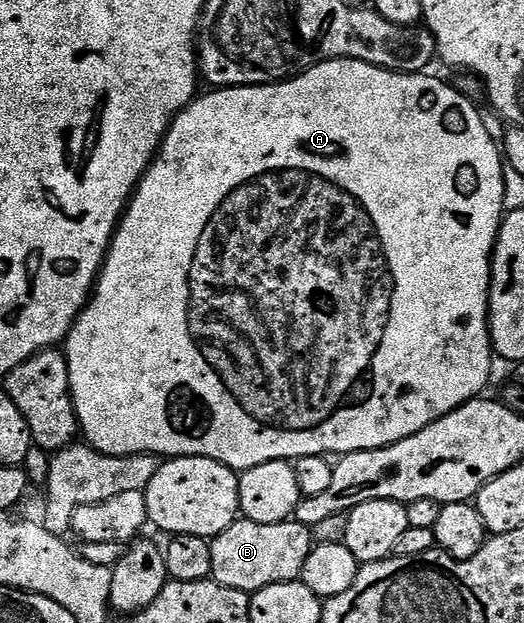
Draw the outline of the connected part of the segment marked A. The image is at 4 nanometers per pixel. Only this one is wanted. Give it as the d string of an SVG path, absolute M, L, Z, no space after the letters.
M337 58L337 59L336 59L336 60L332 60L332 61L331 61L331 62L318 62L318 63L317 63L317 64L315 64L315 66L311 66L311 67L310 67L310 69L308 69L308 70L303 70L303 71L302 71L302 73L300 73L300 74L296 74L296 75L294 75L294 77L292 77L292 78L288 78L288 79L286 79L286 81L285 81L285 82L272 82L272 83L269 83L269 84L267 84L267 85L264 85L264 86L227 86L227 87L225 87L225 88L214 88L214 89L211 89L211 90L210 90L210 91L209 91L209 92L206 92L206 93L210 93L210 94L206 94L206 95L204 95L204 94L205 94L205 93L203 93L203 94L202 94L202 95L201 95L201 96L198 96L198 97L195 97L195 99L194 99L194 101L193 101L193 102L191 102L191 103L190 103L190 105L188 105L188 106L186 106L186 107L184 107L184 108L183 108L183 109L182 109L182 110L181 110L181 111L180 111L180 112L179 112L179 114L178 114L178 115L177 115L177 116L176 116L176 117L175 117L175 118L174 118L174 122L173 122L173 123L172 123L172 124L171 124L171 125L170 125L170 129L169 129L169 130L167 130L167 131L166 131L166 137L165 137L165 138L163 138L163 140L162 140L162 144L161 144L161 147L160 147L160 149L159 149L159 151L158 151L158 153L157 153L157 154L155 154L155 156L154 156L154 161L153 161L153 162L151 162L151 163L150 163L150 166L149 166L149 167L148 167L148 168L147 168L147 169L146 169L146 175L144 175L144 177L143 177L143 178L142 178L142 179L140 179L140 181L139 181L139 182L138 182L138 187L136 187L136 188L135 188L135 190L134 190L134 192L133 192L133 195L132 195L132 197L131 197L131 200L130 200L130 204L129 204L129 206L127 206L127 207L126 207L126 213L125 213L125 214L123 214L123 216L122 216L122 221L121 221L121 222L119 222L119 223L118 223L118 231L116 231L116 232L115 232L115 233L114 233L114 239L112 239L112 241L110 241L110 251L108 251L108 252L107 252L107 253L106 253L106 260L105 260L105 262L103 262L103 264L102 264L102 273L101 273L101 274L99 274L99 275L98 275L98 280L97 280L97 282L95 282L95 283L94 283L94 292L93 292L93 294L91 294L91 295L90 295L90 300L89 300L89 302L87 302L87 303L86 303L86 307L84 307L84 309L83 309L83 310L82 310L82 313L81 313L81 314L79 314L79 315L78 315L78 319L76 319L76 321L75 321L75 322L74 322L74 327L73 327L73 328L71 328L71 330L70 330L70 332L69 332L69 334L67 334L67 335L66 335L66 337L65 337L65 339L64 339L64 353L65 353L65 355L66 355L66 363L67 363L67 364L68 364L68 372L69 372L69 373L70 373L70 394L71 394L71 395L72 395L72 396L73 396L73 397L74 397L74 411L76 411L76 413L77 413L77 414L78 414L78 417L79 417L79 419L82 419L82 420L84 420L84 426L85 426L85 429L86 429L86 426L87 426L87 428L88 428L88 429L90 429L90 430L98 430L98 442L97 442L97 441L96 441L96 449L97 449L97 451L98 451L98 453L99 453L99 454L107 454L107 455L108 455L108 456L128 456L128 455L129 455L129 454L156 454L156 455L159 455L159 456L165 456L165 457L166 457L166 458L167 458L167 459L172 459L172 458L207 458L207 459L208 459L208 460L216 460L216 461L217 461L217 462L219 462L219 463L220 463L220 464L224 464L224 465L225 465L225 466L226 466L226 467L228 467L228 469L230 469L230 470L232 470L232 471L235 471L235 472L241 472L241 471L243 471L243 470L251 470L251 469L252 469L252 468L256 468L256 467L257 467L257 466L259 466L259 465L260 465L260 464L268 464L268 463L269 463L269 462L281 462L281 461L283 461L283 460L297 460L297 459L300 459L300 458L303 458L303 457L304 457L304 456L316 456L316 455L317 455L317 454L321 454L321 455L322 455L322 454L324 454L324 453L326 453L326 452L338 452L338 453L340 453L340 454L343 454L343 455L344 455L344 454L354 454L354 453L356 453L356 452L357 452L357 451L358 451L358 450L378 450L378 449L379 449L379 448L380 448L380 447L382 447L382 446L390 446L390 445L391 445L391 444L392 444L392 443L394 443L394 442L399 442L399 441L400 441L400 440L404 440L404 439L405 439L405 438L407 438L407 437L408 437L408 436L412 436L412 435L413 435L413 434L415 434L415 433L416 433L416 432L420 432L420 431L421 431L421 430L422 430L422 429L423 429L423 428L424 428L424 427L425 427L425 426L427 426L427 425L428 425L428 424L432 424L432 423L433 423L433 422L435 422L435 421L436 421L436 420L440 420L440 419L441 419L441 418L443 418L443 417L444 417L444 415L445 415L445 414L447 414L447 413L448 413L448 412L452 412L452 411L453 411L453 410L455 410L455 409L456 409L456 408L460 408L460 407L461 407L461 406L462 406L462 405L463 405L463 404L465 404L465 402L471 402L471 401L472 401L472 399L474 399L474 398L476 398L476 397L479 397L479 395L481 395L481 394L482 394L482 393L483 393L483 391L485 391L485 390L482 390L482 389L484 389L484 388L485 388L485 386L486 386L486 385L488 385L488 384L489 384L489 382L490 382L490 358L491 358L491 359L492 359L492 347L491 347L491 345L490 345L490 264L491 264L491 261L492 261L492 255L493 255L493 252L494 252L494 245L496 245L496 244L497 244L497 242L498 242L498 230L499 230L499 229L500 229L500 228L501 228L501 226L502 226L502 220L503 220L503 217L504 217L504 211L505 211L505 210L506 210L506 206L505 206L505 169L504 169L504 155L503 155L503 151L502 151L502 150L501 150L501 149L500 149L500 146L499 146L499 143L498 143L498 142L497 142L497 141L496 141L496 143L494 143L494 138L493 138L493 136L492 136L492 135L490 135L490 130L489 130L489 128L488 128L488 127L486 127L486 122L485 122L485 120L484 120L484 119L482 119L482 114L481 114L481 112L480 112L480 111L478 111L478 110L477 110L477 108L476 108L476 107L474 107L474 106L477 106L477 105L475 105L475 103L474 103L474 102L473 102L473 101L471 101L471 99L469 99L469 98L466 98L466 97L465 97L465 96L464 96L464 95L462 95L462 94L461 94L461 92L460 92L460 91L458 91L458 90L456 90L456 89L454 89L454 87L453 87L453 85L451 85L451 83L450 83L450 82L449 82L449 81L447 81L447 82L441 82L441 80L440 80L440 79L438 79L438 78L429 78L429 76L428 76L428 75L429 75L429 73L426 73L426 72L419 72L419 73L416 73L416 74L398 74L398 73L397 73L397 72L395 72L395 71L394 71L394 70L382 70L382 69L381 69L381 68L379 68L379 66L373 66L373 65L372 65L372 64L368 64L368 63L367 63L367 62L361 62L361 61L360 61L360 60L352 60L352 59L351 59L351 58Z

